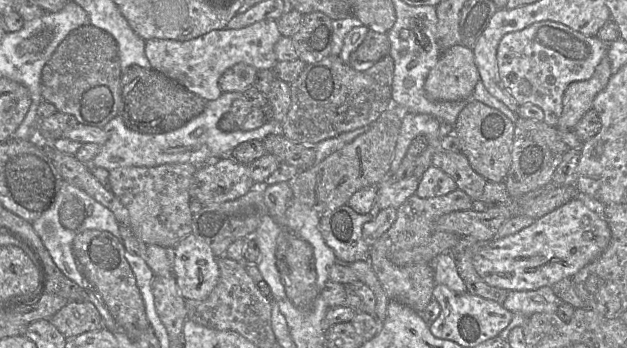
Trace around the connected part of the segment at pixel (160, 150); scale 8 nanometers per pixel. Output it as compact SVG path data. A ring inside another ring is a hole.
M224 92L218 99L208 101L204 111L184 126L159 134L132 131L125 126L122 116L118 114L103 127L108 134L108 140L92 160L92 165L107 171L119 167L155 167L174 163L190 163L200 167L209 162L216 162L223 157L231 157L233 149L241 143L249 140L263 140L271 134L282 134L282 124L273 119L250 131L241 129L232 132L221 131L218 128L220 118L230 111L234 100L243 97L241 92Z

